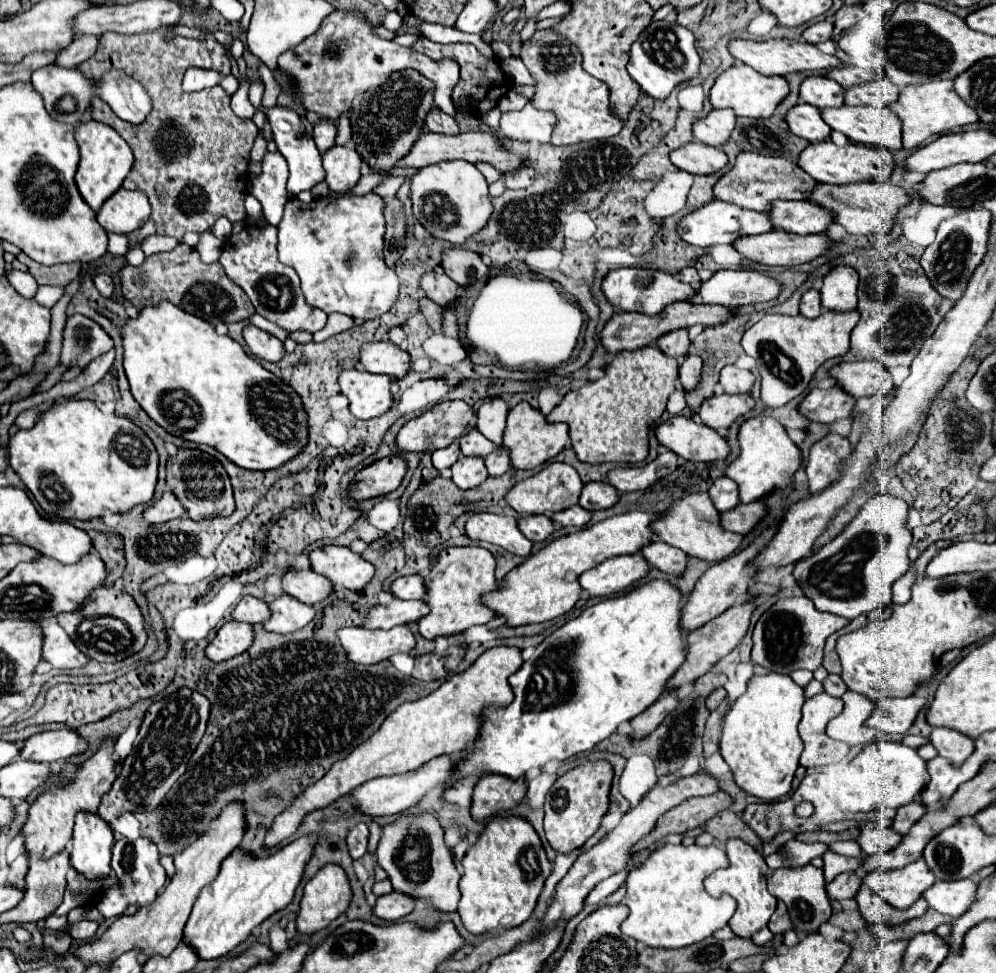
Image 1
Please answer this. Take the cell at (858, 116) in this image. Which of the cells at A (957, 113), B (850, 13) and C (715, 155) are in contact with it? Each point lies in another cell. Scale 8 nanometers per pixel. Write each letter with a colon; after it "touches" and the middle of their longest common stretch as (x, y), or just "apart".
A: touches (901, 126)
B: apart
C: apart

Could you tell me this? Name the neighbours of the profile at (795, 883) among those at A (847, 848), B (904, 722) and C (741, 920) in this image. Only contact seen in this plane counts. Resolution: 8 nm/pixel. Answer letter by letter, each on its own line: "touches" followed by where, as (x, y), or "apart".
A: apart
B: apart
C: touches (770, 892)

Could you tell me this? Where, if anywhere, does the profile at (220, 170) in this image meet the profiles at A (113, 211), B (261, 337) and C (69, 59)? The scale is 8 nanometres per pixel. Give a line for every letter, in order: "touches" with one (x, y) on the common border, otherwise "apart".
A: touches (148, 201)
B: apart
C: touches (92, 54)

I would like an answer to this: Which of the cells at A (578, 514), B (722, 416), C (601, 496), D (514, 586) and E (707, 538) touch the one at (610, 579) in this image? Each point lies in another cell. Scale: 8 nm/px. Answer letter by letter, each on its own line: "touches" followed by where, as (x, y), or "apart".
A: apart
B: apart
C: apart
D: touches (601, 563)
E: apart

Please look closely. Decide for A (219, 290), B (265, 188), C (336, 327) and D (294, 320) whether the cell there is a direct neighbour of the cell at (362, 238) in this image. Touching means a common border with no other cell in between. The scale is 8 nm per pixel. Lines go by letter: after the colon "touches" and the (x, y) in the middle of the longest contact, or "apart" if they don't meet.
A: apart
B: touches (283, 213)
C: touches (343, 314)
D: touches (297, 274)

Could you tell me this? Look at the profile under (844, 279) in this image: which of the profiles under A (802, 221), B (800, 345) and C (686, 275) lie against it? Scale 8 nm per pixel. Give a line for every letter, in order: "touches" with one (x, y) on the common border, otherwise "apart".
A: apart
B: touches (840, 311)
C: apart

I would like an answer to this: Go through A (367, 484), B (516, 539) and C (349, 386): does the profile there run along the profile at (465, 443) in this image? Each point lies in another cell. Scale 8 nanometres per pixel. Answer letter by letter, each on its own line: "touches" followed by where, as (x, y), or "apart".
A: apart
B: apart
C: apart

